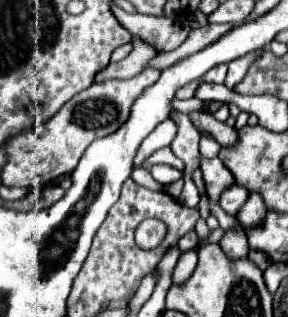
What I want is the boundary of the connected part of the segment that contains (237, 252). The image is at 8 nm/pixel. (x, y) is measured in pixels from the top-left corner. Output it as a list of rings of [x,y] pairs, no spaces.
[[[226,231],[224,239],[220,241],[220,247],[230,261],[238,261],[248,255],[248,241],[242,231]]]

